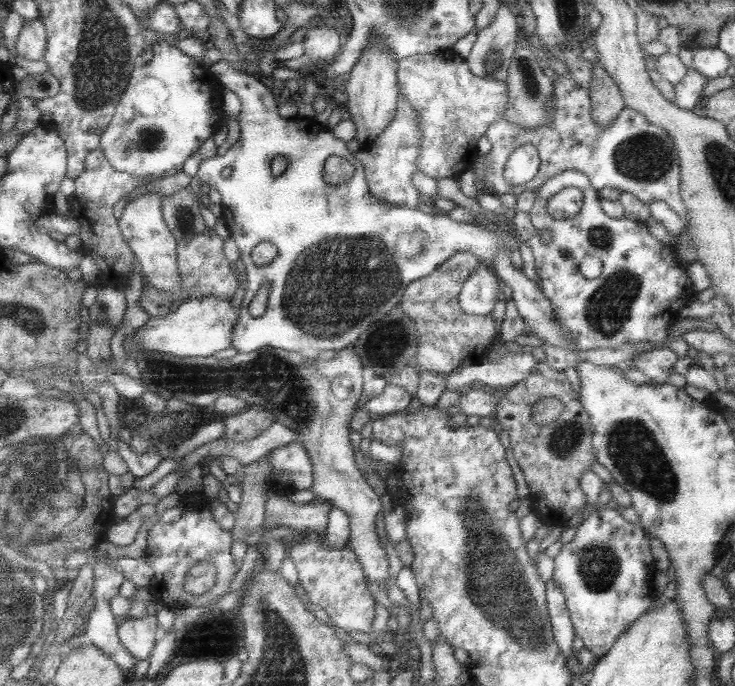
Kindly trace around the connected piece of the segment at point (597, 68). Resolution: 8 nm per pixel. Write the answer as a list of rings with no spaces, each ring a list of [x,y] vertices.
[[[596,62],[592,64],[590,72],[588,98],[590,117],[600,127],[609,124],[624,107],[620,91],[615,87],[613,80],[607,76],[603,67]]]

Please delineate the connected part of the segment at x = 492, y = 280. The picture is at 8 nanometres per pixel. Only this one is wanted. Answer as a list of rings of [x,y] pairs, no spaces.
[[[479,263],[462,284],[456,299],[462,313],[475,317],[489,316],[500,298],[500,287],[491,268]]]

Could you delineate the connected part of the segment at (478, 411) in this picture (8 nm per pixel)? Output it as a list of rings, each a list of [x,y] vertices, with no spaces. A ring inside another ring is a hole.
[[[497,388],[497,393],[491,395],[481,389],[471,389],[467,393],[461,394],[457,400],[457,405],[452,407],[452,412],[459,412],[463,416],[488,417],[494,406],[499,402],[500,396],[505,394],[508,388]]]

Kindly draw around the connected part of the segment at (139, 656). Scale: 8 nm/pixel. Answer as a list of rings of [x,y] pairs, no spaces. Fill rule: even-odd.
[[[158,615],[126,618],[120,623],[118,636],[121,643],[137,660],[147,660],[160,636]]]

